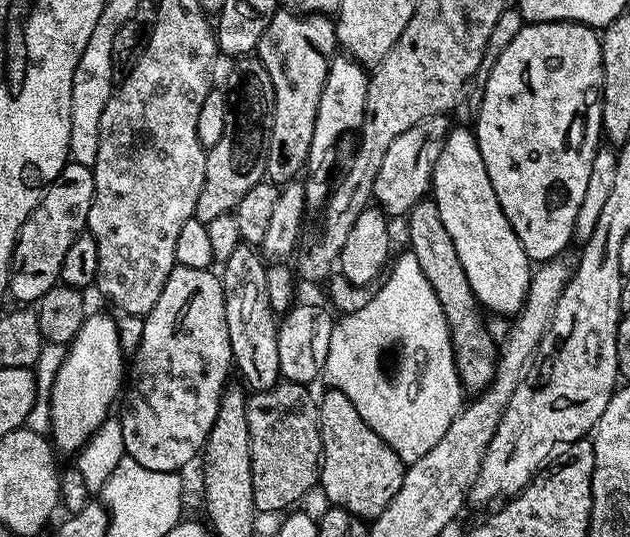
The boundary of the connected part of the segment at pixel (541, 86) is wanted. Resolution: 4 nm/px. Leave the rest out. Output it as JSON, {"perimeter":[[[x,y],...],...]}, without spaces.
{"perimeter":[[[559,22],[556,24],[528,24],[523,23],[520,34],[516,34],[516,38],[512,38],[512,42],[508,42],[508,46],[504,49],[504,54],[500,54],[500,58],[496,58],[496,66],[492,66],[492,74],[488,74],[488,82],[482,89],[482,105],[476,109],[478,116],[478,128],[476,127],[476,139],[478,149],[484,158],[484,166],[488,170],[488,178],[492,178],[492,190],[496,190],[496,198],[500,198],[500,206],[504,210],[504,214],[508,218],[508,222],[512,226],[512,230],[516,230],[516,238],[520,238],[520,246],[524,246],[526,256],[532,262],[545,262],[563,255],[569,244],[574,240],[574,227],[576,226],[576,214],[580,211],[580,202],[584,199],[584,189],[588,186],[588,177],[592,170],[592,158],[596,158],[602,135],[602,42],[599,33],[591,28],[588,24],[571,24],[569,22]]]}

